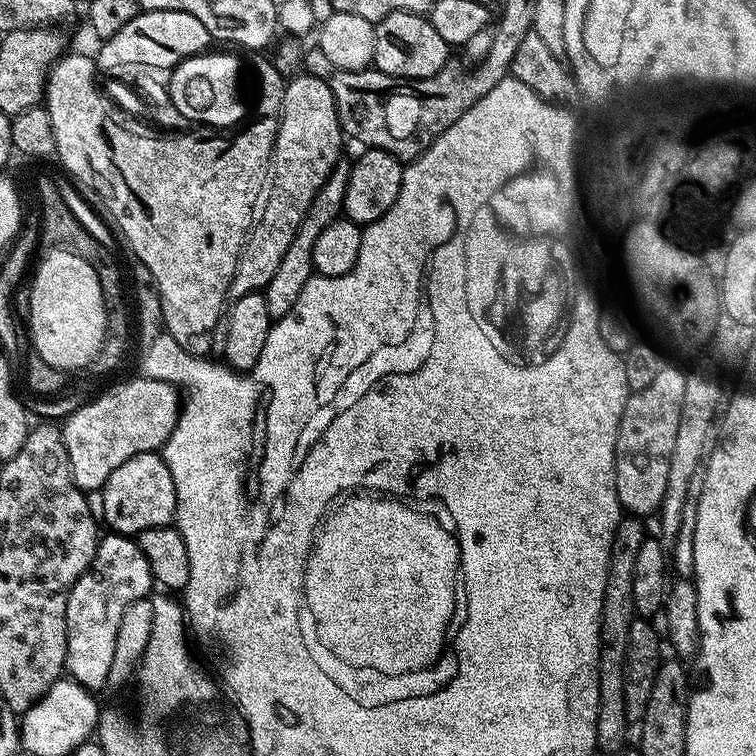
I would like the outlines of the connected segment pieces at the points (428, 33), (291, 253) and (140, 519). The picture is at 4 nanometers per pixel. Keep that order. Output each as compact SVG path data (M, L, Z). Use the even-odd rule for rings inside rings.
M391 12L374 24L375 71L407 80L421 80L438 74L449 63L450 45L434 30L427 15L418 12Z
M338 162L332 167L332 172L326 178L322 190L314 194L314 202L310 202L310 210L306 210L306 218L302 218L302 226L298 226L298 234L294 234L286 254L282 254L282 262L278 262L278 270L274 273L274 278L270 278L270 282L263 290L266 310L270 310L273 321L290 314L294 302L298 302L298 294L302 294L302 286L306 286L306 282L314 275L312 266L314 242L318 242L318 234L322 234L322 230L326 230L330 222L341 219L344 211L344 195L348 185L348 169L349 165L344 162Z
M143 452L118 466L110 474L102 489L104 520L113 533L139 537L142 530L169 526L176 519L176 491L174 478L166 466L163 455Z

